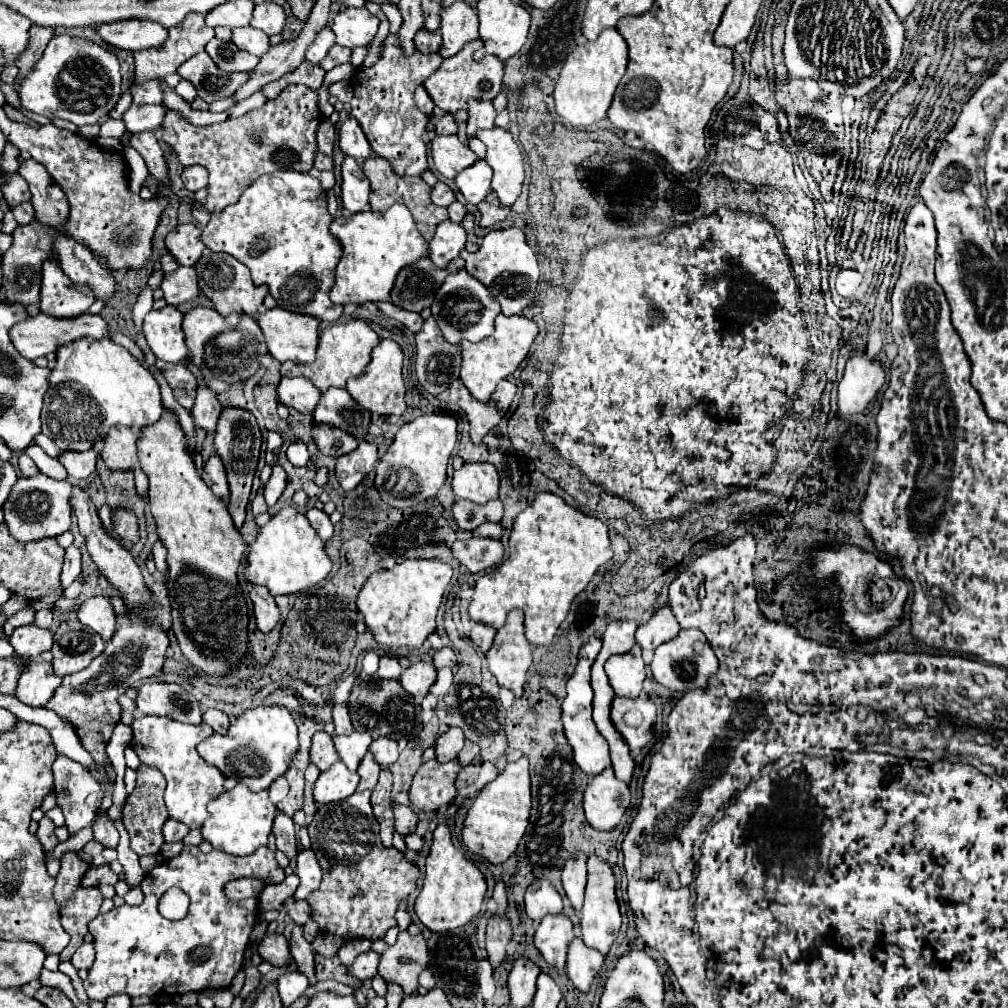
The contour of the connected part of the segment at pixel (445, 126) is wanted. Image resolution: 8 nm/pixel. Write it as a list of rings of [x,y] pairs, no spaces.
[[[446,114],[442,120],[438,120],[434,132],[436,134],[456,134],[456,122],[454,122],[452,114]]]

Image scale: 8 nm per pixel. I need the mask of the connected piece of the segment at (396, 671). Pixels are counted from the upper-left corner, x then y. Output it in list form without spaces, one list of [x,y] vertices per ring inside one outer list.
[[[384,654],[384,656],[380,658],[378,676],[398,680],[398,678],[400,678],[400,674],[402,674],[402,666],[398,664],[398,658],[396,658],[396,656],[390,656],[390,654]]]

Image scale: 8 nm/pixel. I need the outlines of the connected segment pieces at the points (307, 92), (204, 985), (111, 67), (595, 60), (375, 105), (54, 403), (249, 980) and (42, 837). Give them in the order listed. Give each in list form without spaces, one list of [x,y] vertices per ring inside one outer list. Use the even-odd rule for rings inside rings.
[[[290,84],[262,108],[250,110],[240,118],[202,128],[190,124],[184,116],[180,116],[180,112],[168,110],[166,122],[162,122],[162,142],[170,146],[184,168],[198,164],[208,170],[208,196],[204,208],[208,212],[218,212],[238,202],[246,186],[250,186],[250,182],[254,182],[262,174],[270,174],[276,170],[308,172],[318,150],[318,124],[318,94],[304,84]]]
[[[184,846],[176,858],[164,860],[150,870],[140,882],[140,890],[144,892],[140,906],[124,904],[112,908],[88,924],[96,948],[94,966],[84,980],[88,998],[106,1002],[106,998],[114,994],[154,998],[158,994],[176,996],[228,988],[234,974],[244,966],[244,948],[250,942],[252,926],[260,914],[258,898],[230,900],[224,894],[226,882],[244,876],[278,884],[286,874],[278,862],[274,870],[274,852],[266,846],[246,858],[234,858],[218,850],[204,854],[198,846]],[[172,886],[188,892],[192,900],[188,916],[178,922],[162,918],[156,908],[160,896]]]
[[[54,36],[42,58],[20,82],[18,96],[22,106],[30,112],[48,118],[64,118],[76,126],[98,124],[120,98],[120,66],[112,52],[90,40]]]
[[[616,28],[602,30],[594,42],[576,46],[562,64],[558,82],[554,86],[556,114],[570,126],[590,126],[606,118],[606,110],[612,104],[612,94],[626,72],[628,46]]]
[[[390,34],[384,42],[384,50],[380,60],[368,68],[368,70],[356,70],[354,72],[354,96],[350,100],[350,114],[360,122],[374,154],[386,158],[392,168],[398,174],[408,174],[408,176],[420,176],[426,168],[428,168],[428,160],[426,160],[426,142],[424,142],[424,132],[426,132],[426,124],[428,124],[428,116],[422,114],[416,104],[414,104],[414,90],[418,84],[422,84],[432,72],[438,70],[438,66],[442,64],[442,58],[438,54],[420,54],[418,50],[412,56],[404,56],[402,48],[398,44],[398,36]]]
[[[80,338],[78,342],[68,342],[56,350],[56,366],[48,378],[50,388],[44,394],[42,408],[42,434],[52,438],[60,450],[88,450],[96,440],[102,440],[112,426],[134,426],[144,428],[154,424],[162,416],[160,388],[150,370],[138,362],[128,350],[114,344],[108,338]]]
[[[246,966],[246,982],[244,982],[244,986],[242,986],[242,990],[240,990],[240,996],[242,998],[248,998],[248,994],[260,984],[260,972],[258,972],[258,968],[256,966]]]
[[[44,816],[42,820],[40,820],[40,826],[38,826],[38,832],[36,832],[36,836],[38,836],[38,840],[42,842],[42,848],[46,850],[46,852],[52,852],[54,848],[56,848],[56,844],[58,844],[58,838],[56,838],[56,834],[54,834],[54,824],[52,824],[52,820],[48,818],[48,816]]]

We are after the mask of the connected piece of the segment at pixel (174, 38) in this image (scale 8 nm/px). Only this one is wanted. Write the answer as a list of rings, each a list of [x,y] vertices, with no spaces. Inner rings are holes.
[[[188,14],[178,26],[168,28],[168,38],[160,48],[148,48],[148,50],[138,50],[134,52],[134,62],[136,62],[136,82],[146,82],[146,80],[162,80],[168,74],[176,72],[176,68],[186,62],[190,56],[198,54],[204,50],[204,46],[214,38],[214,30],[206,26],[202,14]]]

